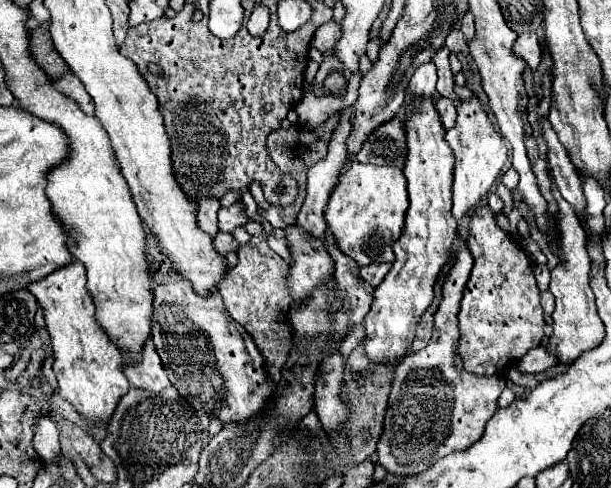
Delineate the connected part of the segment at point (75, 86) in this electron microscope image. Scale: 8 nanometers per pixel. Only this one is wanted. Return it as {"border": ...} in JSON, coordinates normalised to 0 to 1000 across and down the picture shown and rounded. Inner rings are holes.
{"border":[[[108,150],[108,154],[105,154],[101,162],[95,162],[88,174],[92,174],[105,195],[111,195],[115,203],[121,203],[141,236],[154,236],[154,207],[151,207],[151,199],[141,191],[134,166],[131,166],[121,150]]]}

